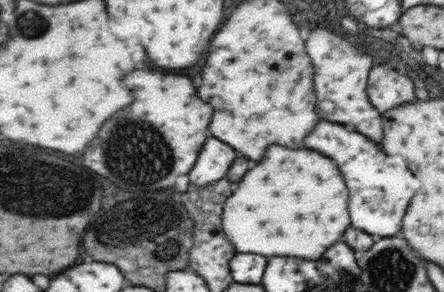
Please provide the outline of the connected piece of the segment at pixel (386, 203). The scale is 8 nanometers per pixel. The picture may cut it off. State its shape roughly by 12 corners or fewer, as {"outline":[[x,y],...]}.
{"outline":[[339,124],[309,148],[333,160],[351,226],[393,236],[419,182],[405,160]]}

